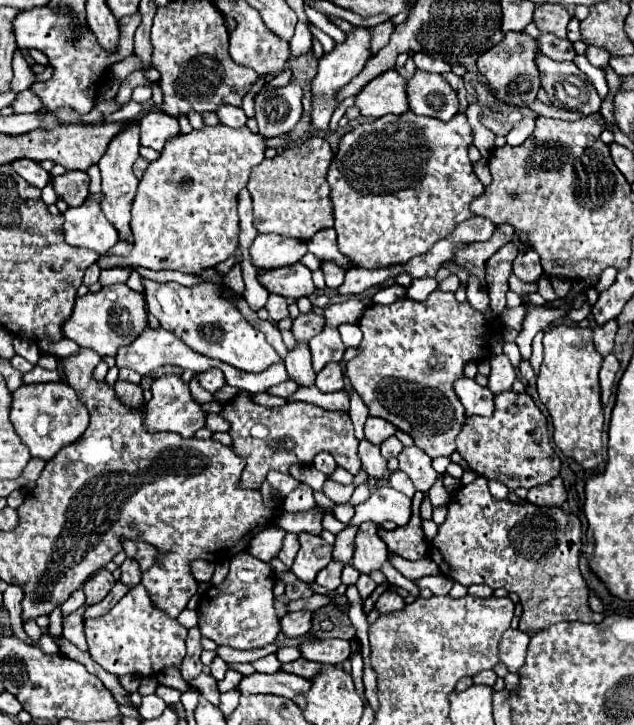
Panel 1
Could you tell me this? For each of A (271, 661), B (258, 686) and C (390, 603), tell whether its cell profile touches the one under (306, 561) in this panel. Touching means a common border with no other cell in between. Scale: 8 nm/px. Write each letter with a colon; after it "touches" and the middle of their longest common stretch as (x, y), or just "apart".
A: apart
B: apart
C: apart

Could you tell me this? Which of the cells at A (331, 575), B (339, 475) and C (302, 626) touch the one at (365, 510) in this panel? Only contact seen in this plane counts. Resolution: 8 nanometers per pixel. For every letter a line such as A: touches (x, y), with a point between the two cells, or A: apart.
A: apart
B: apart
C: apart

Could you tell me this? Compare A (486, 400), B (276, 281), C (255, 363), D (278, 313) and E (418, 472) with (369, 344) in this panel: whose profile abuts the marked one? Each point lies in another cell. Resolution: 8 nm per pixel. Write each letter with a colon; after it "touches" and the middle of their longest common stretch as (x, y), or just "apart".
A: touches (457, 397)
B: apart
C: apart
D: apart
E: touches (423, 450)

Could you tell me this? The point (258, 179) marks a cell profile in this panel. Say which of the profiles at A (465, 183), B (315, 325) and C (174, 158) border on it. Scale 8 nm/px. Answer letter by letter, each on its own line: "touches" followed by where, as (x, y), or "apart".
A: touches (329, 190)
B: apart
C: touches (251, 169)

